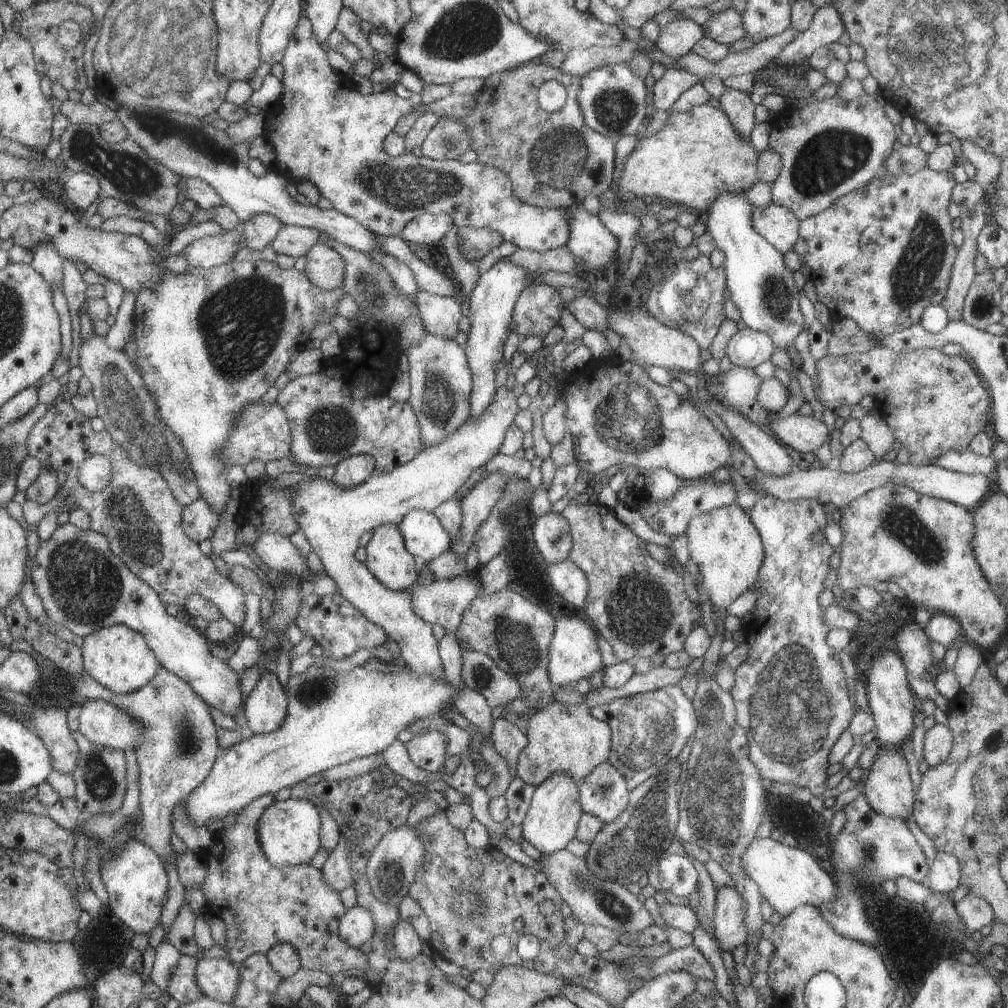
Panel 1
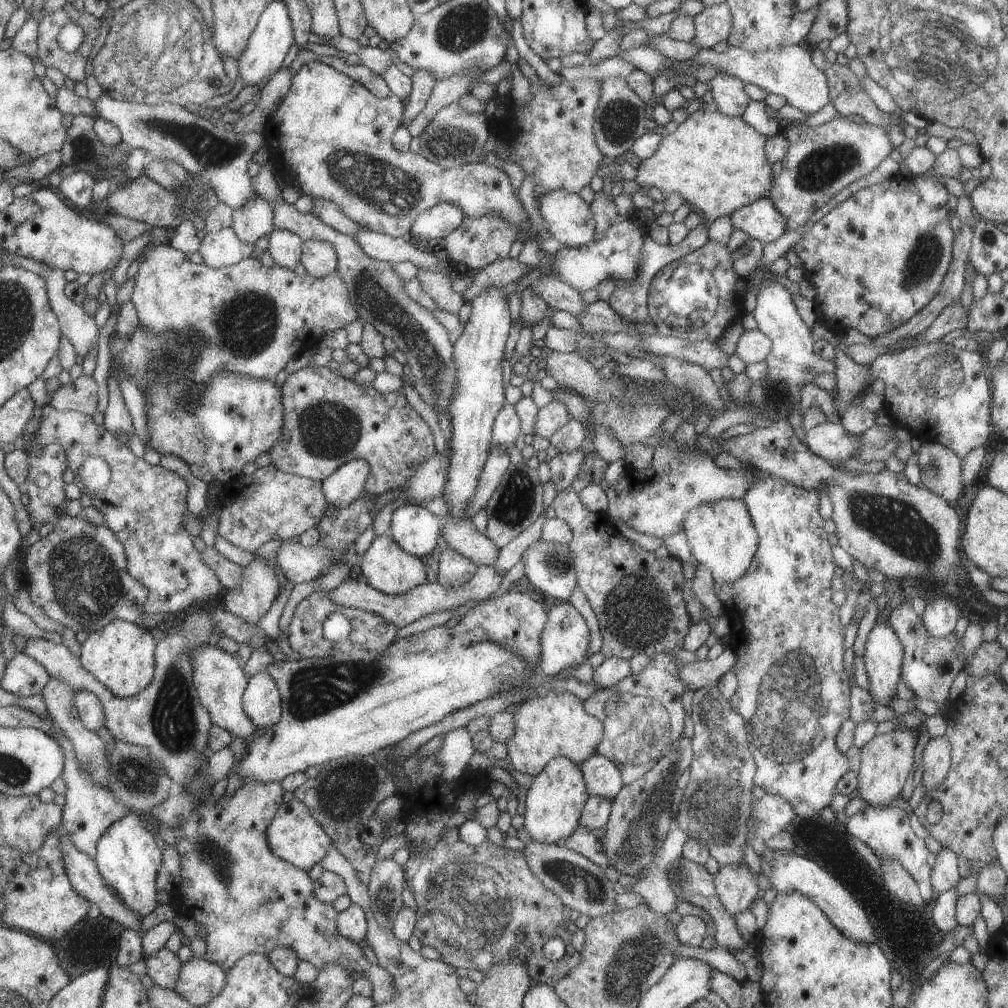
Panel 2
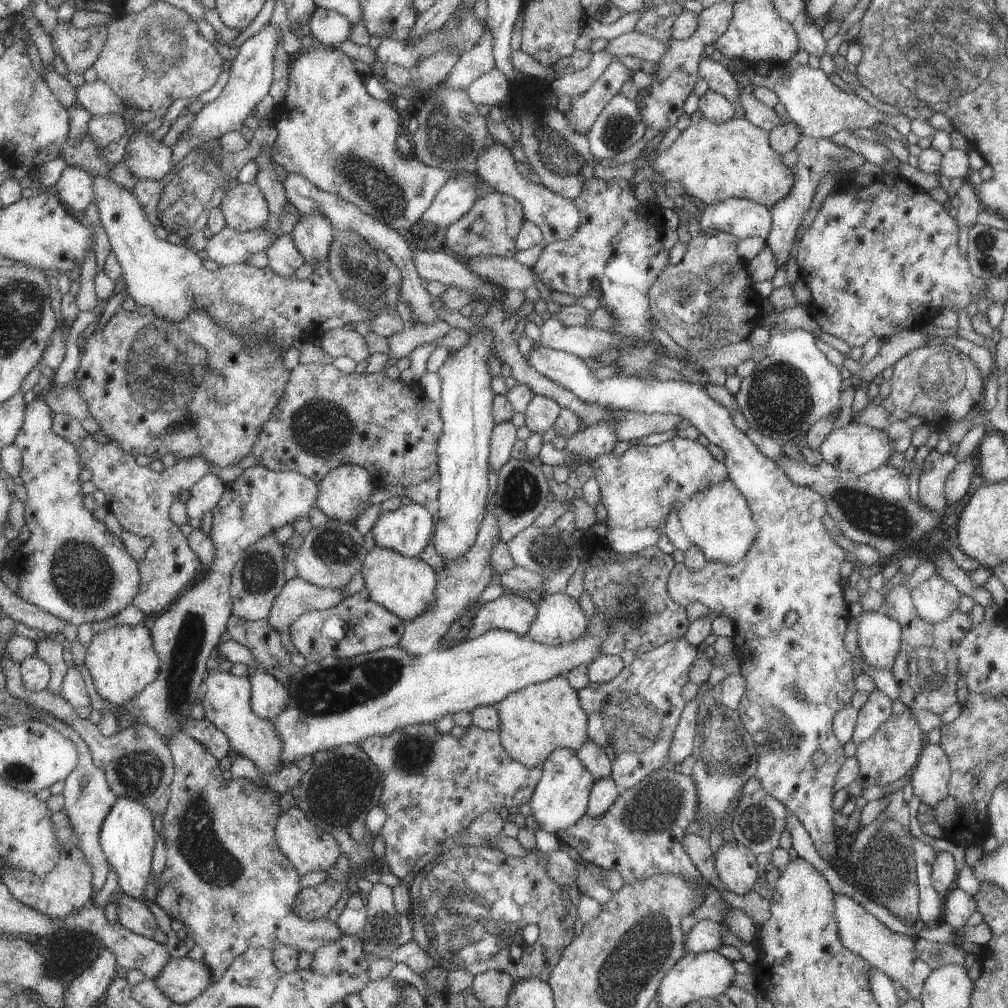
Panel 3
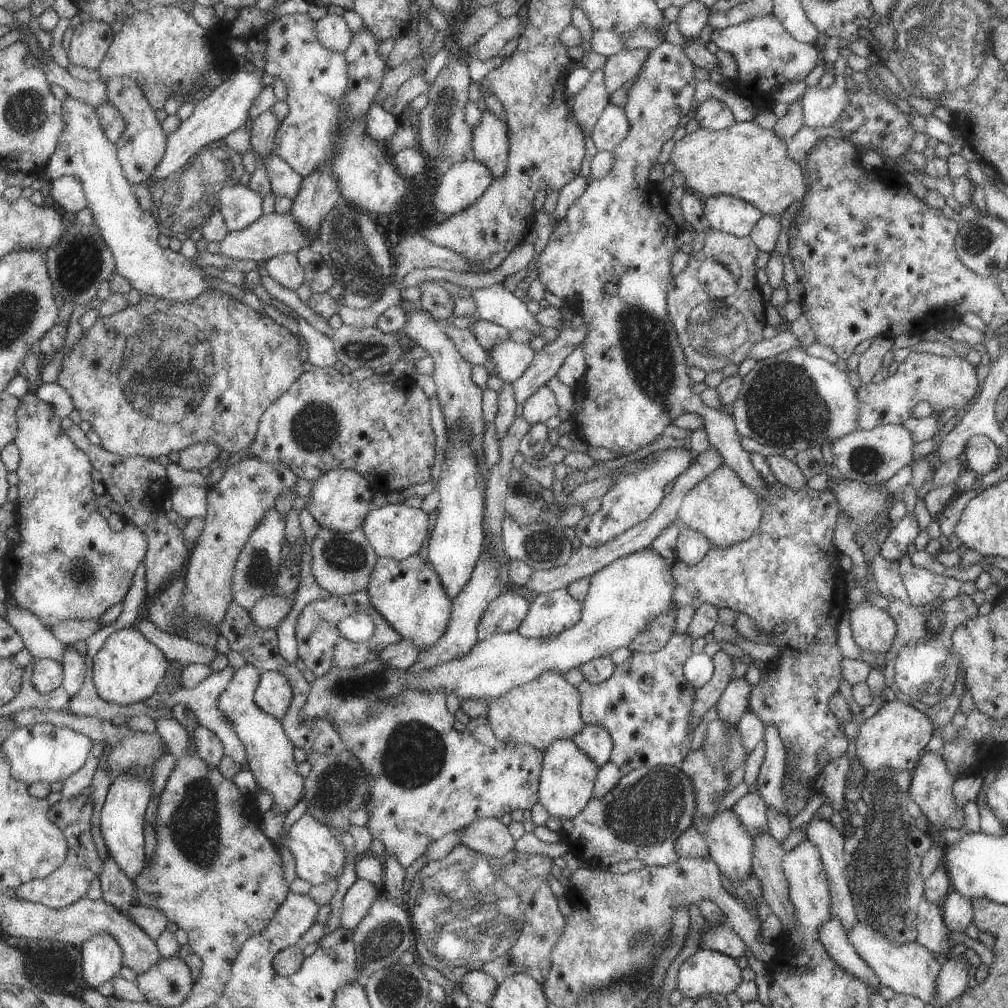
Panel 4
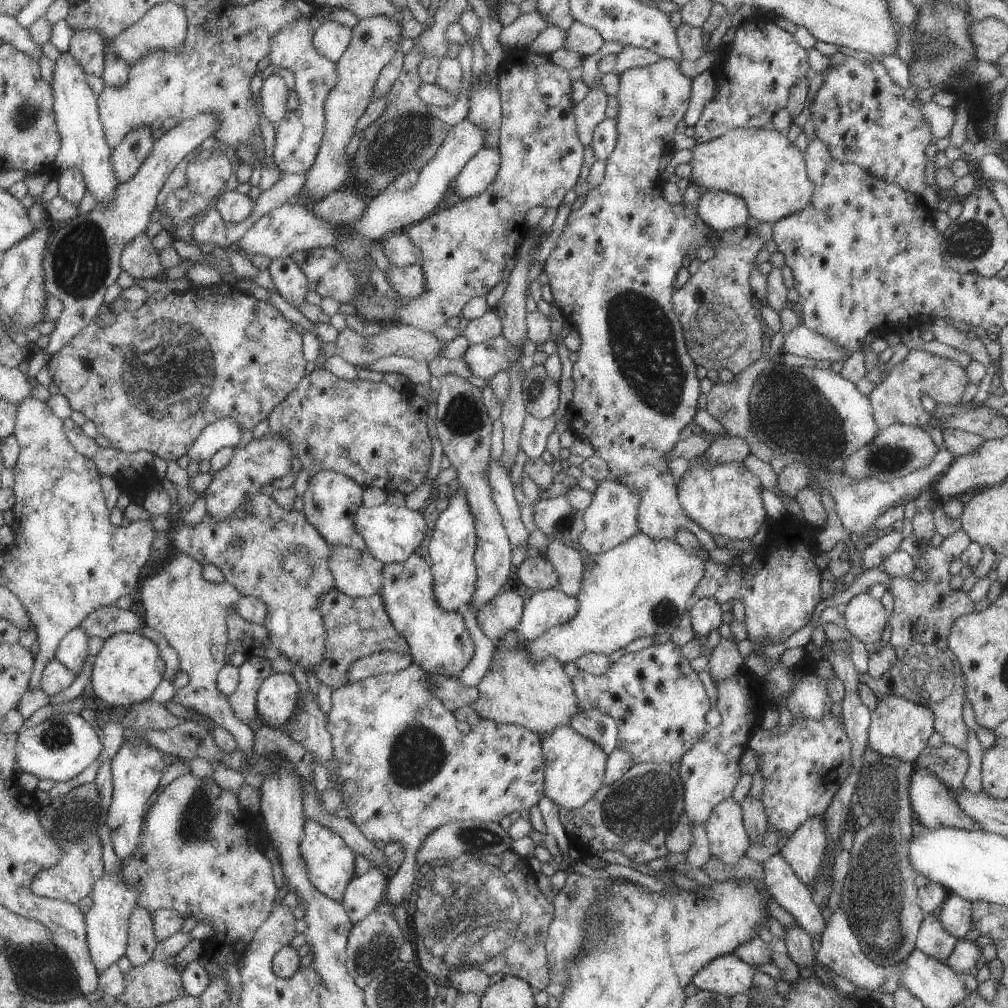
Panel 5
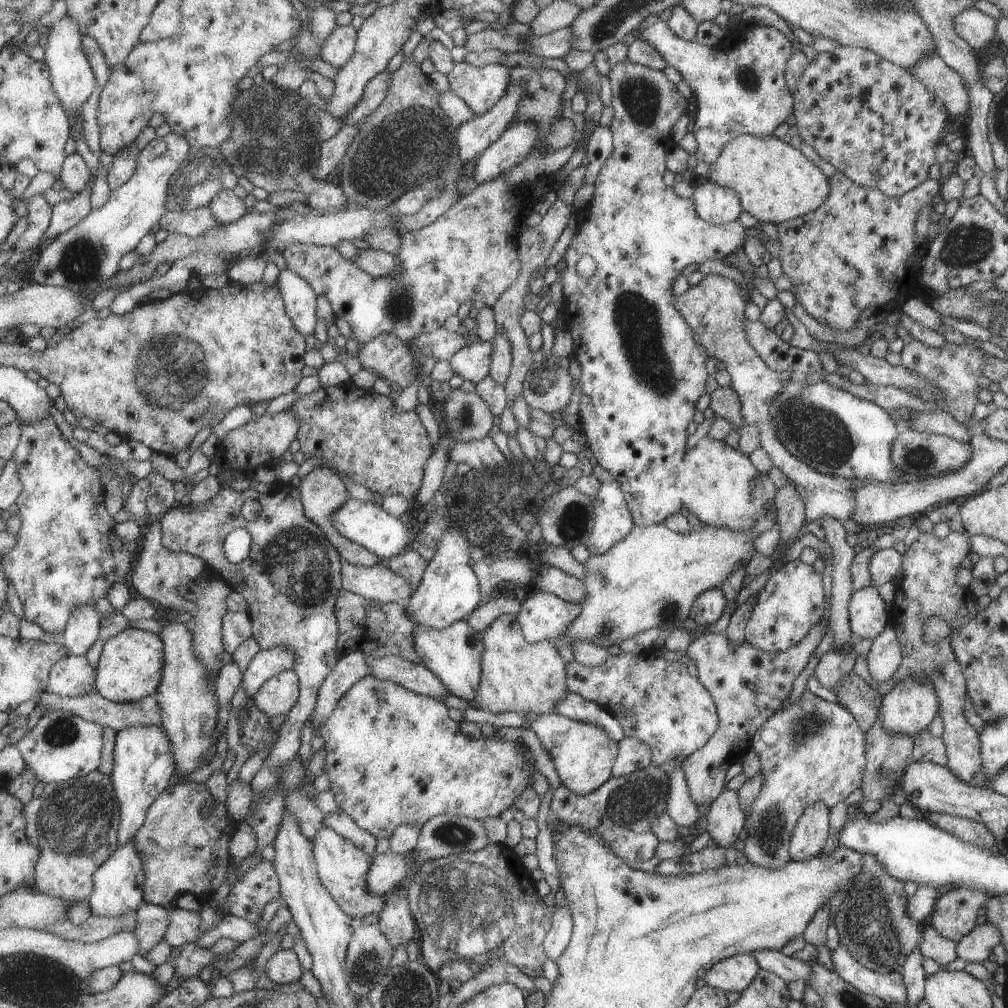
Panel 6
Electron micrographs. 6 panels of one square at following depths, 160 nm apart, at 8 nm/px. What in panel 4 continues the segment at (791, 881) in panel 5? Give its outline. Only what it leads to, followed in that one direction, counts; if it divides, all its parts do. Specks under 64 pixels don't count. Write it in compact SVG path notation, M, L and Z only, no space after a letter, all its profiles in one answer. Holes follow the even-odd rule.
M830 916L821 928L818 934L819 940L826 948L826 953L834 960L844 971L861 982L868 982L873 986L880 984L877 975L861 960L861 957L855 952L855 949L850 946L846 939L846 932L839 924L838 918Z

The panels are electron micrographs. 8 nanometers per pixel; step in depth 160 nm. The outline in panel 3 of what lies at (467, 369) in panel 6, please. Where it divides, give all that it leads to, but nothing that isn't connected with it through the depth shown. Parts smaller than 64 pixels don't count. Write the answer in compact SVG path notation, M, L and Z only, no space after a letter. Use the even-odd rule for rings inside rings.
M543 345L535 350L529 349L526 357L530 367L567 387L583 402L613 411L680 416L683 420L689 420L690 425L698 430L698 434L703 434L708 442L722 449L726 476L742 491L743 498L749 503L750 514L757 527L754 542L746 554L734 563L706 561L696 571L689 570L683 563L675 563L667 582L667 592L679 606L685 607L690 602L700 602L707 606L714 616L722 614L734 622L734 653L740 662L739 674L743 675L745 683L745 690L736 711L740 714L746 731L755 739L755 744L760 746L759 770L755 773L755 778L769 796L778 800L787 811L799 819L818 855L825 862L831 860L837 848L833 836L833 778L846 758L843 755L843 744L834 733L833 718L838 710L849 705L851 694L855 693L855 684L851 668L853 656L843 646L847 606L843 601L842 587L839 585L839 566L843 564L847 552L833 542L833 538L821 524L821 516L825 514L822 495L811 487L791 482L773 460L768 459L749 441L744 432L735 428L727 409L709 398L699 383L687 384L685 381L659 379L647 381L617 374L600 382L579 357L565 351L545 348ZM789 610L797 613L797 621L788 628L783 625L782 619ZM814 750L822 750L826 756L825 762L819 768L813 768L809 759Z

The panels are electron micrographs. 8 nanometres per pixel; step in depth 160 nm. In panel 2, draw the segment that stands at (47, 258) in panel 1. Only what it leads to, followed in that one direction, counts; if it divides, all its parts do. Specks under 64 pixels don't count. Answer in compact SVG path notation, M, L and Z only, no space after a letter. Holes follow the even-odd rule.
M51 267L46 278L48 295L53 310L62 324L62 333L71 342L77 354L91 352L91 346L97 342L101 327L95 324L95 318L88 314L85 306L73 302L66 293L67 278L65 270Z

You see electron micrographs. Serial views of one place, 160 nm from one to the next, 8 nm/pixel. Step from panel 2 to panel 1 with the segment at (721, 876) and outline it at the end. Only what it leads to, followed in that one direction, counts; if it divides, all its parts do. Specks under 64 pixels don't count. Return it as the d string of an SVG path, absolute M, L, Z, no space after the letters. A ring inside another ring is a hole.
M721 886L716 889L713 918L713 938L719 948L729 954L735 946L741 946L746 940L745 910L743 900L733 887Z

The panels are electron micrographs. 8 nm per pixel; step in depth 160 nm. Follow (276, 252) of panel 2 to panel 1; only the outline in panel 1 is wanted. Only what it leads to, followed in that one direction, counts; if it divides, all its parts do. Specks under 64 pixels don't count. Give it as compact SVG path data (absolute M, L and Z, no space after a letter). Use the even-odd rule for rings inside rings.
M282 225L277 237L270 243L277 255L299 258L318 243L320 233L317 230L295 225Z

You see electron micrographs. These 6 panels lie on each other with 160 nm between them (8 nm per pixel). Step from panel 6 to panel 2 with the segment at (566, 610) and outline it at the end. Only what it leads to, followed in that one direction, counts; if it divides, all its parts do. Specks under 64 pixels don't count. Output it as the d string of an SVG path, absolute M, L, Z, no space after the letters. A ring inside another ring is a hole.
M550 601L549 620L540 634L541 656L538 658L538 672L554 676L570 666L579 666L583 659L587 660L586 650L589 644L589 629L585 619L567 601Z

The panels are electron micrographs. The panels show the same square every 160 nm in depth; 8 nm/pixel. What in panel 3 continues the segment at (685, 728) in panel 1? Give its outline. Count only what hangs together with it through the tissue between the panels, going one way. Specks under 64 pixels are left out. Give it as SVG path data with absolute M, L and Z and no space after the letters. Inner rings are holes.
M679 637L646 653L634 655L631 662L611 680L604 683L589 682L577 691L582 709L588 716L586 730L589 739L605 751L610 762L610 777L615 781L619 793L637 784L641 778L647 778L655 769L671 768L671 764L668 764L671 763L670 748L674 742L679 714L682 714L685 704L681 698L681 686L687 682L690 666L697 655L697 648L693 648L685 638Z

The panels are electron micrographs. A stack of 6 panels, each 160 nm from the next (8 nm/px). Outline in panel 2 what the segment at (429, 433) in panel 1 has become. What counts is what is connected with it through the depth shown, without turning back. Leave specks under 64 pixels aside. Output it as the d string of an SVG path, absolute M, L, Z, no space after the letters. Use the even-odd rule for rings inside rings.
M281 197L274 204L273 211L275 229L291 231L302 240L319 239L333 245L337 261L336 273L346 283L358 318L371 324L383 338L389 338L395 343L396 348L406 356L405 367L415 378L415 392L429 408L437 408L446 415L454 383L453 347L447 339L447 329L427 309L407 296L403 280L391 269L392 264L367 256L353 237L335 231L311 213L297 211Z

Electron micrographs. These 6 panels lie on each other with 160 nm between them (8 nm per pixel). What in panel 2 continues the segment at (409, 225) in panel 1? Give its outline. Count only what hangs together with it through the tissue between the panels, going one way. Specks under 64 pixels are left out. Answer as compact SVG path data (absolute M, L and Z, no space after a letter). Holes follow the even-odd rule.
M441 201L415 217L408 238L444 238L463 220L463 217L464 214L457 205Z

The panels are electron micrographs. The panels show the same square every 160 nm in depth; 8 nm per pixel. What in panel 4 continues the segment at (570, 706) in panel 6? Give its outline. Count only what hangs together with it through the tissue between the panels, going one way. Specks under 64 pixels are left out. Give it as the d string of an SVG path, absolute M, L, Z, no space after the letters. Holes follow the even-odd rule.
M584 724L572 741L599 767L610 760L612 738L604 726Z

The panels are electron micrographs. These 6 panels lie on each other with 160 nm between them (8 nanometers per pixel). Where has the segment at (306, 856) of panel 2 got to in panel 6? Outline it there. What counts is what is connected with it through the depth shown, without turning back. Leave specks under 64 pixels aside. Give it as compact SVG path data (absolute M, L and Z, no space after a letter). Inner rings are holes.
M322 826L312 838L314 859L318 877L325 890L334 898L341 909L352 919L358 920L365 914L379 914L386 905L383 895L376 895L366 889L366 874L369 872L373 857L351 844L344 836Z

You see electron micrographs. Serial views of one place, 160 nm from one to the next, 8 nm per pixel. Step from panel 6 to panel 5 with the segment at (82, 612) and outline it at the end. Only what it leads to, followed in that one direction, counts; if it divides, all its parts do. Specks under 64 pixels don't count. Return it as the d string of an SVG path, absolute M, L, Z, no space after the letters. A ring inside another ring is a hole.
M76 626L59 645L56 657L67 665L67 668L74 670L77 674L82 672L89 656L90 634L84 628Z

